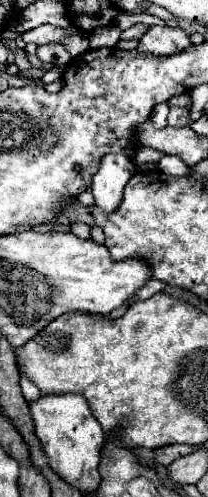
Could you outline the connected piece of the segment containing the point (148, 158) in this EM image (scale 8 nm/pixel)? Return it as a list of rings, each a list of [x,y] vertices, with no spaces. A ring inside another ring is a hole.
[[[141,146],[135,156],[133,156],[133,162],[139,164],[139,162],[159,162],[165,154],[159,152],[159,150],[153,150],[153,148],[147,148],[147,146]]]

